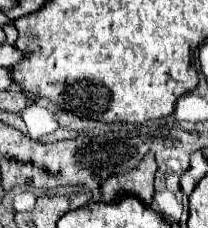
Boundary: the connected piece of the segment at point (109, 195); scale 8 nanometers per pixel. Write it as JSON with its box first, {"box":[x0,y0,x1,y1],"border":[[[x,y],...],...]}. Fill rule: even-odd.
{"box":[102,155,156,205],"border":[[[146,155],[136,169],[108,177],[102,183],[102,201],[112,203],[114,199],[124,195],[136,195],[146,205],[150,205],[154,197],[154,173],[156,173],[154,155]]]}

